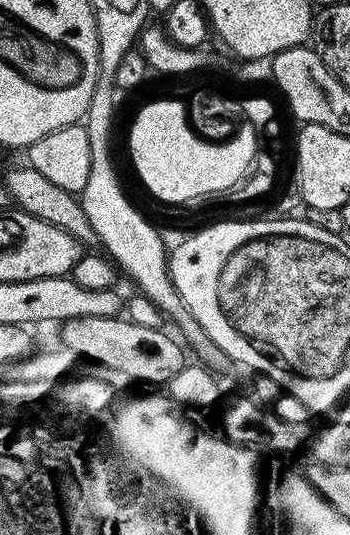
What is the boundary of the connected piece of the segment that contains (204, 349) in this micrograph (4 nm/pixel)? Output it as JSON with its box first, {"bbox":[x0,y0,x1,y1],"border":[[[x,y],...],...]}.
{"bbox":[79,73,232,374],"border":[[[97,73],[96,87],[93,89],[92,99],[89,101],[84,124],[88,131],[89,147],[92,150],[92,164],[89,171],[88,181],[85,183],[79,201],[84,207],[84,213],[92,229],[96,231],[98,242],[107,256],[136,283],[141,296],[146,297],[161,311],[173,324],[179,327],[185,346],[193,353],[201,364],[215,374],[232,367],[230,357],[224,355],[220,347],[213,343],[204,329],[195,319],[187,305],[180,299],[179,292],[171,281],[169,269],[169,256],[166,241],[157,227],[145,220],[139,208],[130,203],[124,195],[118,179],[114,173],[114,167],[108,151],[108,135],[112,113],[116,103],[118,88],[116,75]]]}

